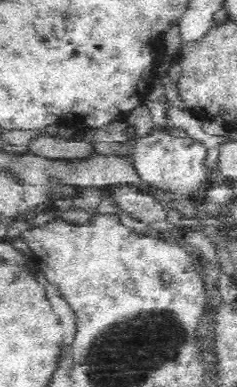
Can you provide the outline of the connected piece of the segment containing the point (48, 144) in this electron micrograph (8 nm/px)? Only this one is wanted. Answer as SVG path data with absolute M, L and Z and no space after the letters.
M39 133L26 147L31 154L48 159L80 159L81 156L93 151L91 144L76 139L64 139L58 135L48 135L48 133Z

